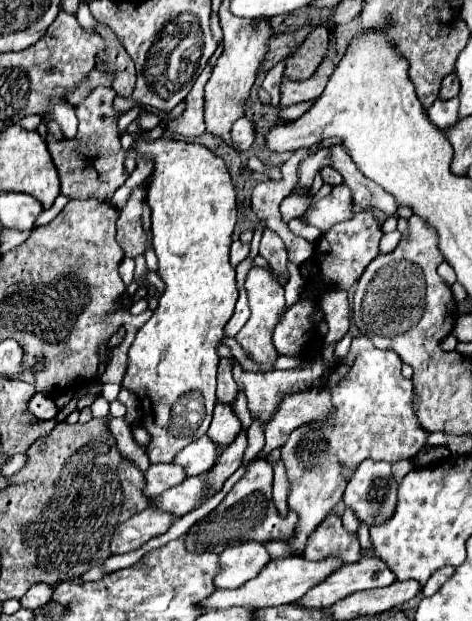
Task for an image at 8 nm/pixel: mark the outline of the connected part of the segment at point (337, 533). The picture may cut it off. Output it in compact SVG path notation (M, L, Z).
M331 511L325 521L317 525L313 535L309 535L301 557L309 561L321 561L327 555L339 555L345 563L355 563L361 559L359 549L357 535L349 533L341 519Z

